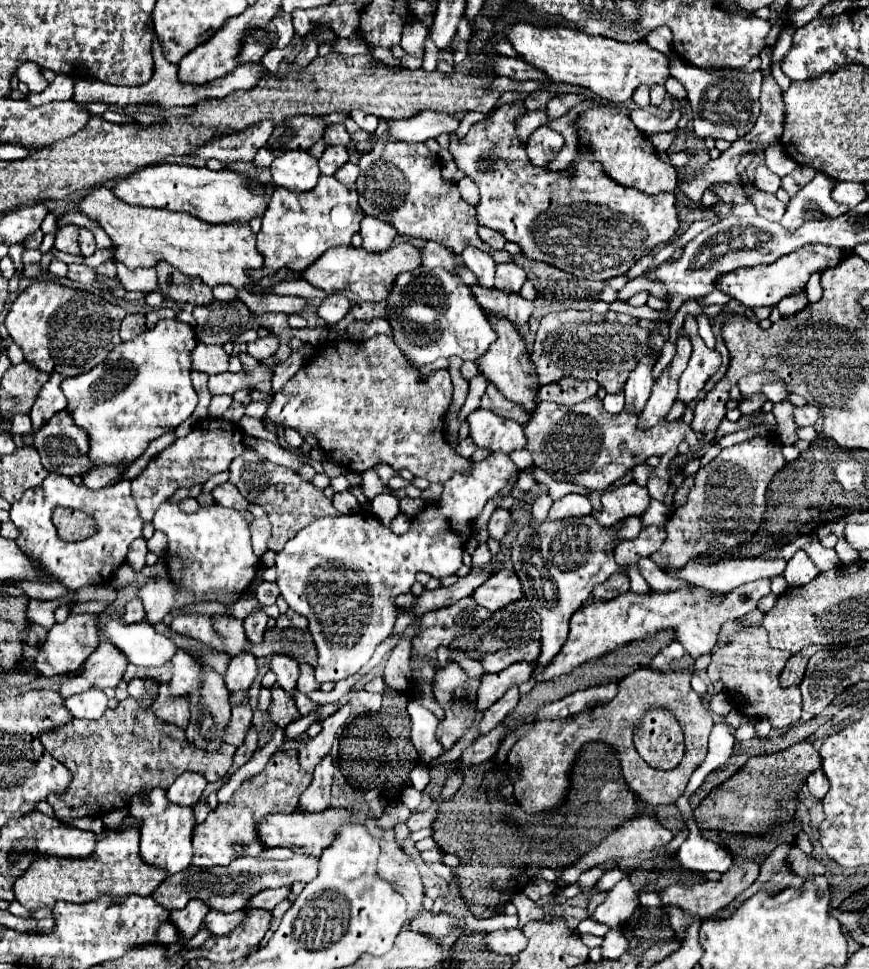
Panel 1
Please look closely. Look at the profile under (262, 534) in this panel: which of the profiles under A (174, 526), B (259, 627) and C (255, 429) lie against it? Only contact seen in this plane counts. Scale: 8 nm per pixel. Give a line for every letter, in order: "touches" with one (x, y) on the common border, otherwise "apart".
A: touches (251, 541)
B: apart
C: apart

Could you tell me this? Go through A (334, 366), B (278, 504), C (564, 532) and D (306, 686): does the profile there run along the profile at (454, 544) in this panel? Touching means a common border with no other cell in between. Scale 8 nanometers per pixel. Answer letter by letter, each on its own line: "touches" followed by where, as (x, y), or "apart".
A: touches (461, 473)
B: touches (306, 526)
C: apart
D: touches (315, 677)

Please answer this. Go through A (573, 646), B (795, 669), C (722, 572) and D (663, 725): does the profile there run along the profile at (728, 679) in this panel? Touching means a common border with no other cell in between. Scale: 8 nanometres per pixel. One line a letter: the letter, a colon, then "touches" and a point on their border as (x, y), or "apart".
A: touches (724, 624)
B: touches (789, 687)
C: apart
D: apart

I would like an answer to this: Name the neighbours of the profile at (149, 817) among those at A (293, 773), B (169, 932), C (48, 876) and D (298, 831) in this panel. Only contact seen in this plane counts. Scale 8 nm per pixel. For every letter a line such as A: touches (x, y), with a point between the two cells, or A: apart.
A: touches (191, 845)
B: apart
C: touches (143, 860)
D: apart

